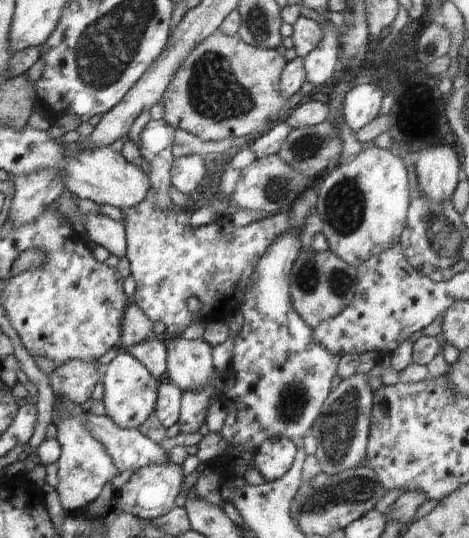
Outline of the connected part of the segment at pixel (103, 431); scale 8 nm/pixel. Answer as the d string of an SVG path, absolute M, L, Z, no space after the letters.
M86 412L84 425L90 429L92 437L102 443L120 474L127 470L136 471L150 463L170 463L168 451L138 429L122 429L110 417L96 416L90 412Z

